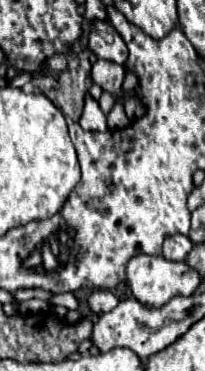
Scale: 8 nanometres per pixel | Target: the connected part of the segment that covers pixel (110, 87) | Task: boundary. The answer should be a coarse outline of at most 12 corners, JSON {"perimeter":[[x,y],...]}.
{"perimeter":[[95,60],[91,80],[113,96],[121,92],[125,70],[109,60]]}

